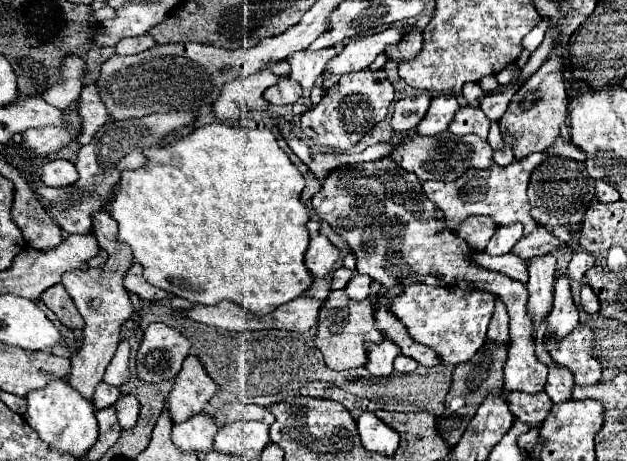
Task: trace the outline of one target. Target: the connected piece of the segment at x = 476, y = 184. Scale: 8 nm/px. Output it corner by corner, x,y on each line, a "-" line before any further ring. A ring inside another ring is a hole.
531,153
523,157
521,161
513,161
507,167
499,167
497,163
493,163
485,171
469,169
453,183
425,181
423,191
443,213
443,223
451,231
455,231
457,225
461,225
473,215
489,215
495,219
497,225
523,223
523,233
529,235
531,231
535,231
537,225
535,225
535,219
531,219
531,203
527,199
527,185
529,185
529,177
533,169
539,167
539,163
543,163
543,159
547,157
549,157
547,153

